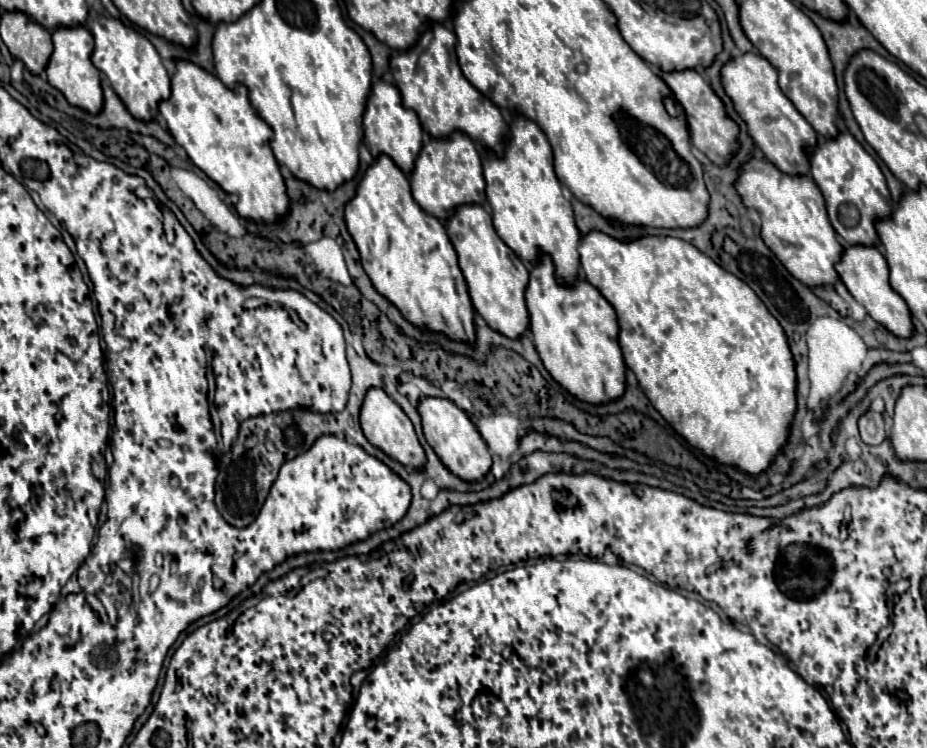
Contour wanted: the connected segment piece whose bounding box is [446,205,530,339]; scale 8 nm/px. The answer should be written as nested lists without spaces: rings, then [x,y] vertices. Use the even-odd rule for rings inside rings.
[[[482,205],[458,207],[456,213],[446,221],[446,229],[458,253],[460,269],[468,283],[474,309],[482,315],[482,319],[488,323],[490,329],[510,339],[520,339],[530,325],[524,301],[524,291],[528,287],[528,277],[530,277],[528,267],[518,257],[514,257],[510,247],[506,247],[506,243],[496,235],[492,217]]]

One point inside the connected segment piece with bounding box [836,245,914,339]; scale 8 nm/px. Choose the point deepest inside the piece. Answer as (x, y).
(864, 271)

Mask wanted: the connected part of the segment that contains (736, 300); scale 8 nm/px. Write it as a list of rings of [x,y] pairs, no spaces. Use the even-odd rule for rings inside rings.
[[[592,231],[580,241],[578,251],[580,251],[580,263],[584,269],[586,281],[602,293],[602,297],[614,307],[614,311],[618,315],[620,347],[624,353],[626,367],[636,375],[642,391],[646,393],[650,403],[656,407],[656,411],[672,425],[672,429],[680,437],[684,437],[692,447],[700,449],[704,455],[708,455],[720,463],[732,465],[748,475],[760,475],[762,471],[766,471],[774,463],[776,455],[782,453],[782,447],[788,443],[790,425],[794,421],[798,403],[796,403],[796,369],[794,369],[794,359],[792,359],[792,351],[788,345],[788,337],[786,337],[782,325],[778,323],[778,319],[766,309],[762,299],[742,279],[728,273],[726,269],[716,265],[708,255],[702,255],[694,245],[690,245],[682,239],[648,235],[648,237],[642,237],[640,241],[626,245],[604,233]]]

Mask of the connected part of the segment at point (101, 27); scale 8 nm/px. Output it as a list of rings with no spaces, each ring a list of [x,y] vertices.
[[[108,15],[94,17],[92,35],[96,43],[92,61],[112,81],[110,85],[114,87],[116,95],[122,99],[130,115],[134,115],[134,119],[138,121],[154,121],[158,115],[158,103],[170,97],[170,75],[162,65],[162,59],[156,53],[154,45],[144,35],[128,29],[122,21]]]

